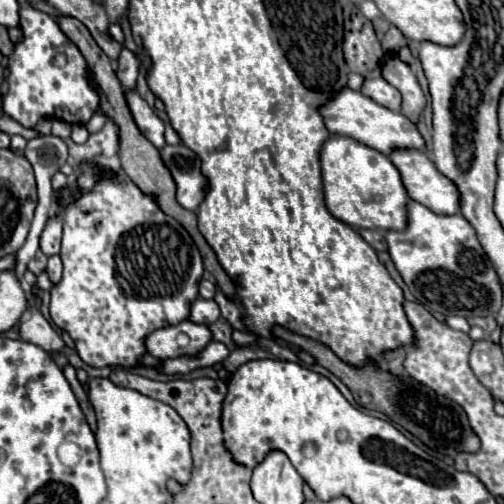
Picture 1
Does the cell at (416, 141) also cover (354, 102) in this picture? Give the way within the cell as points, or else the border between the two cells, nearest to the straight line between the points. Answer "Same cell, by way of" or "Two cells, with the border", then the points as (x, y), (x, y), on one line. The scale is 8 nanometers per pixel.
Same cell, by way of (401, 137), (371, 123)

